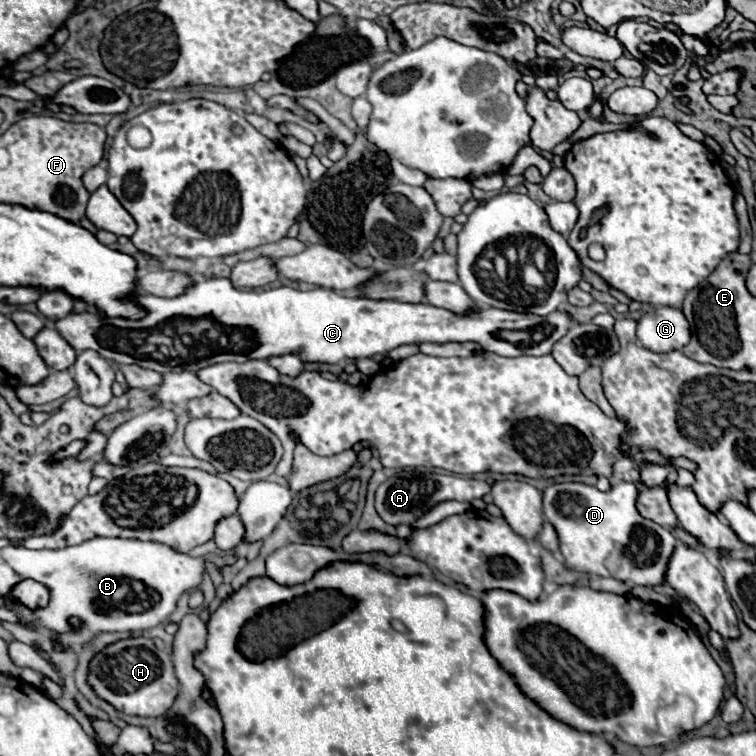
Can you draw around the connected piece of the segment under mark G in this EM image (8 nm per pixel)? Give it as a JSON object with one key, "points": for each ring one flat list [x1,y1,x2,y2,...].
{"points":[[661,306,641,316,637,338,653,352,681,350,689,342,689,322,679,308]]}

